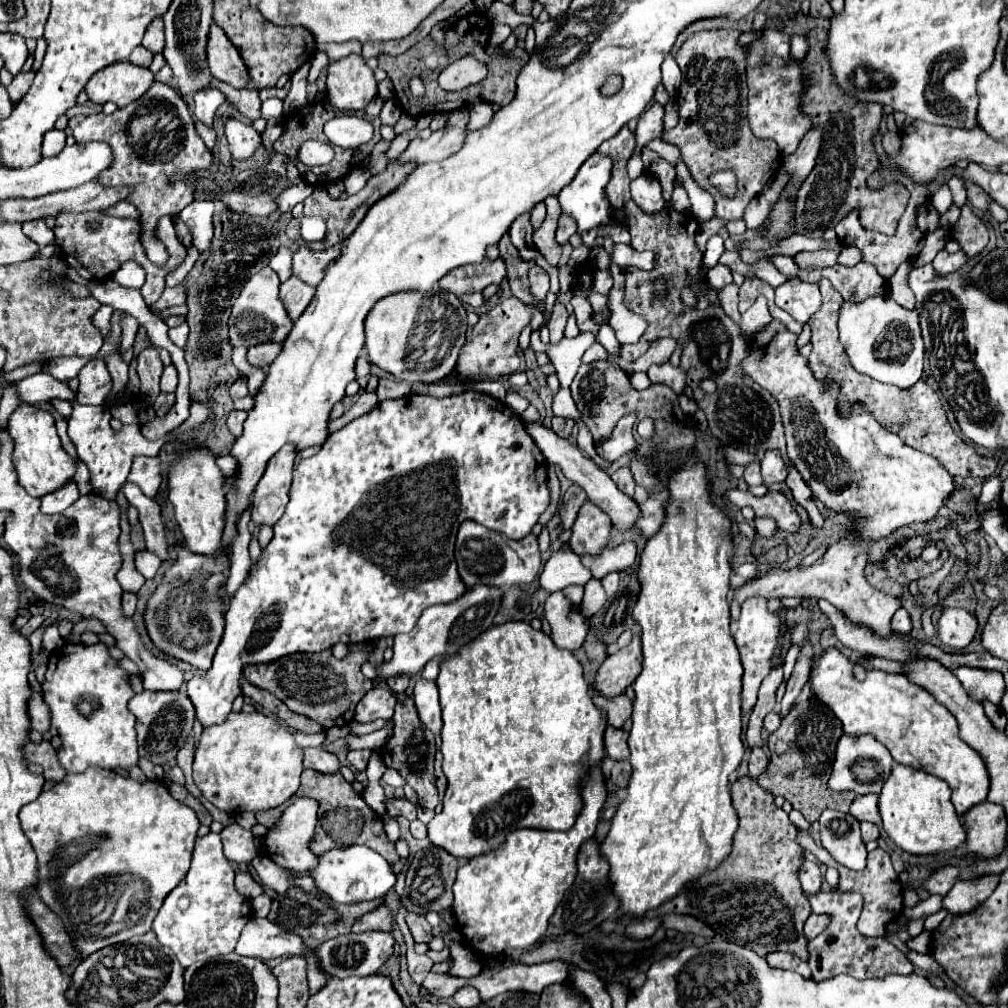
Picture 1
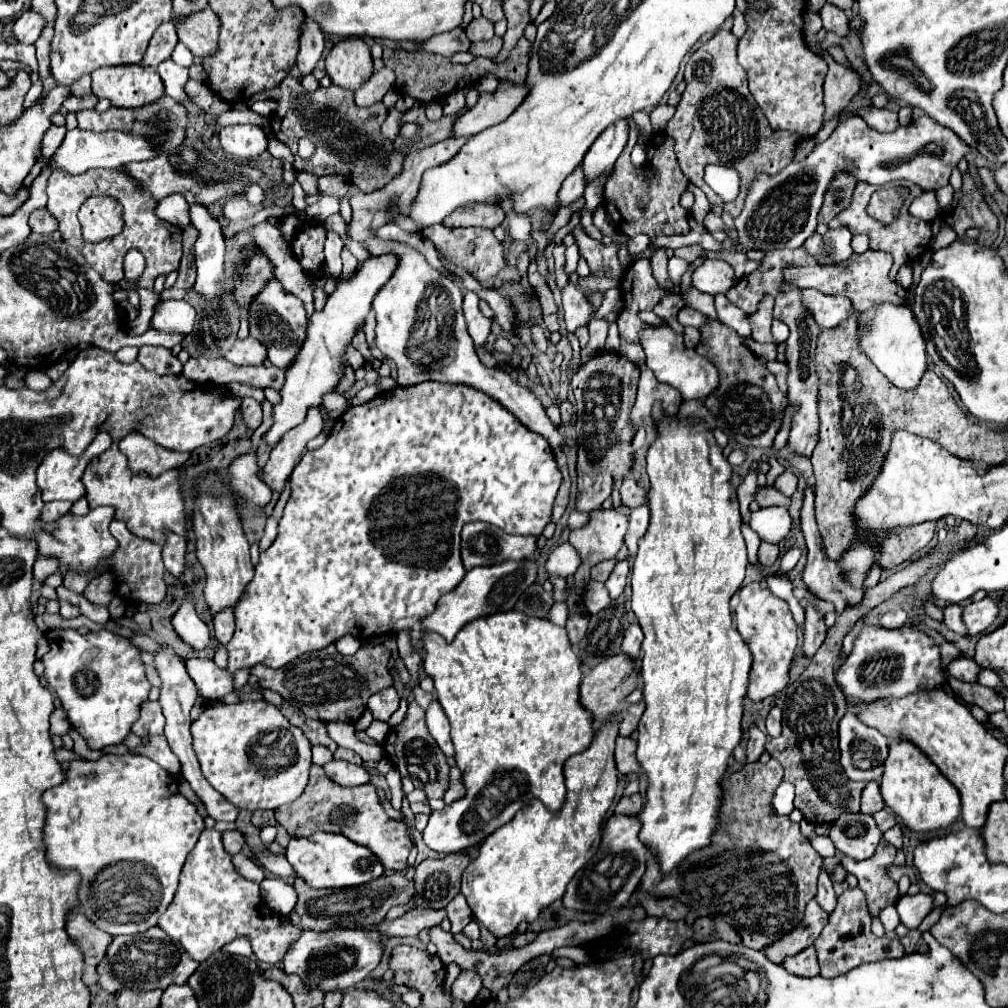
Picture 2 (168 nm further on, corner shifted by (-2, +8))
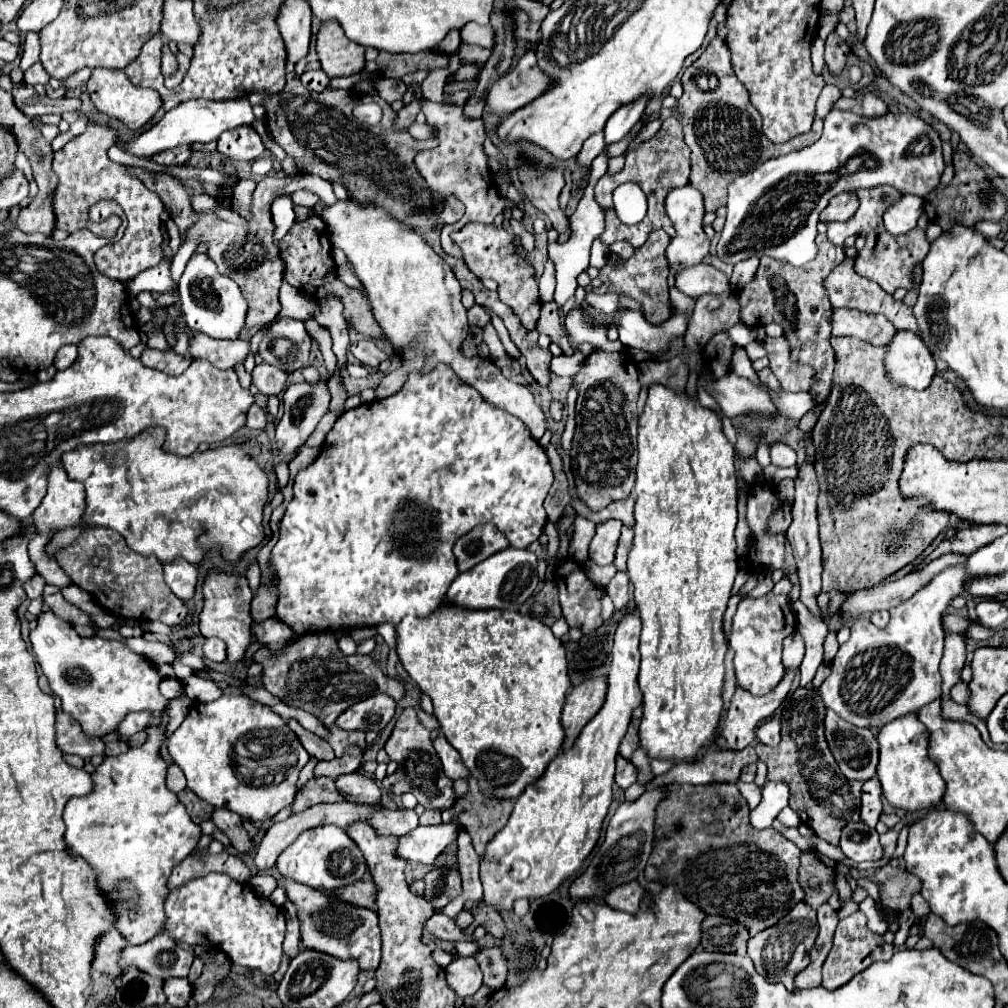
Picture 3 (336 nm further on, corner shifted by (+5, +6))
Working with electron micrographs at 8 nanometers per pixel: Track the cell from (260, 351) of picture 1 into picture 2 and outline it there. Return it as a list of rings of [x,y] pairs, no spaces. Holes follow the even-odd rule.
[[[246,337],[238,339],[224,357],[234,365],[262,365],[266,359],[266,349],[262,343],[256,343],[256,339]]]

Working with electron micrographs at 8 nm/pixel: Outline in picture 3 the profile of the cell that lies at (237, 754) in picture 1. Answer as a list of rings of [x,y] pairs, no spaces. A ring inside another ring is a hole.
[[[223,695],[211,703],[195,703],[181,727],[167,741],[169,757],[187,777],[187,787],[213,807],[225,807],[251,821],[263,821],[291,805],[297,793],[299,771],[309,761],[309,753],[299,743],[297,735],[287,727],[287,721],[273,713],[267,705],[251,701],[245,695]]]

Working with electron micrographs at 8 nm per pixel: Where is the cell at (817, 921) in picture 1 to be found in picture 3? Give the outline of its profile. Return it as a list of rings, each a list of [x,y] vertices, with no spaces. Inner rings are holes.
[[[797,903],[777,925],[757,933],[749,939],[747,955],[753,959],[757,973],[771,983],[783,983],[787,989],[795,989],[793,977],[809,963],[809,951],[817,939],[819,927],[815,911],[807,903]]]

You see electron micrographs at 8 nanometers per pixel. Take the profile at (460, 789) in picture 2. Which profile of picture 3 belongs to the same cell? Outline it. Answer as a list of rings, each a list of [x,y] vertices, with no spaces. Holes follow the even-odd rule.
[[[469,777],[469,791],[463,797],[457,797],[453,803],[453,815],[471,835],[473,847],[479,855],[483,855],[481,851],[485,851],[489,839],[493,839],[493,835],[503,829],[511,809],[511,801],[499,801],[481,795],[473,777]]]

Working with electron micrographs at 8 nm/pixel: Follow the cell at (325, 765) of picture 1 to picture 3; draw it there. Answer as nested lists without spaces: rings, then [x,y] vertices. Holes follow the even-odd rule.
[[[359,771],[337,777],[337,779],[335,779],[335,787],[337,787],[345,797],[351,797],[351,799],[365,797],[365,803],[377,803],[377,801],[381,799],[381,791],[379,791],[375,779],[359,773]]]

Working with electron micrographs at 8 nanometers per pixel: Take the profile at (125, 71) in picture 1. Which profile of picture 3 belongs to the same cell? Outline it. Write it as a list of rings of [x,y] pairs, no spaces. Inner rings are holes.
[[[95,69],[91,73],[91,79],[87,81],[87,93],[101,113],[123,121],[129,129],[139,129],[141,125],[145,125],[161,107],[161,97],[157,91],[147,87],[135,87],[123,71],[115,69]]]

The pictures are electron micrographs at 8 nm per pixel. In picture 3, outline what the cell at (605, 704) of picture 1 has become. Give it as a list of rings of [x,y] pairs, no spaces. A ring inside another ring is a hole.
[[[633,717],[631,723],[629,723],[629,729],[627,729],[627,733],[625,733],[625,737],[621,739],[621,745],[619,745],[619,753],[621,753],[625,759],[629,759],[631,753],[633,753],[633,749],[639,747],[637,729],[639,729],[639,719]]]

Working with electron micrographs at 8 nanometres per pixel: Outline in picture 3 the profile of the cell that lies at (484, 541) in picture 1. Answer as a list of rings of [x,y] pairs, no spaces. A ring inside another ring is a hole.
[[[485,523],[485,525],[477,525],[469,533],[461,535],[453,547],[453,553],[457,557],[459,571],[467,571],[507,547],[509,547],[507,537],[501,535],[497,527]]]

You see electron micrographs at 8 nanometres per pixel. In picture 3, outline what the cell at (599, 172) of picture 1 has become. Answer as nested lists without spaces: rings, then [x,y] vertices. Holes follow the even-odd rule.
[[[643,97],[643,99],[635,101],[635,103],[623,105],[621,109],[617,109],[617,111],[613,113],[613,117],[609,117],[609,121],[605,123],[605,129],[603,129],[605,145],[611,145],[611,143],[621,141],[621,139],[635,127],[635,123],[637,123],[637,121],[641,119],[641,115],[643,115],[645,103],[647,103],[647,97]]]

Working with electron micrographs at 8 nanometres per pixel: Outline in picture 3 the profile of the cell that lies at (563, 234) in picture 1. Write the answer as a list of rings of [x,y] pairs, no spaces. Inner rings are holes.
[[[595,133],[591,135],[583,147],[581,147],[581,153],[577,155],[577,163],[579,167],[589,167],[591,161],[605,149],[605,141],[603,141],[603,133]]]

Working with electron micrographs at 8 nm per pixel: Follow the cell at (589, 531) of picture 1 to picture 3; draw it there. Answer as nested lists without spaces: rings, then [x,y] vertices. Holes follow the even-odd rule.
[[[605,521],[597,525],[597,533],[589,545],[589,559],[597,565],[611,565],[615,559],[615,549],[621,533],[621,521]]]

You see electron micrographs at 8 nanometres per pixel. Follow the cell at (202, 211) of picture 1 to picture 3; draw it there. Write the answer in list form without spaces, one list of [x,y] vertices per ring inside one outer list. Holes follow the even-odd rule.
[[[193,253],[187,261],[187,267],[177,283],[179,289],[179,303],[183,317],[187,325],[199,333],[205,333],[209,337],[217,339],[237,339],[239,331],[245,323],[247,313],[247,301],[243,299],[239,287],[229,277],[221,275],[217,271],[217,265],[213,265],[211,257],[207,253]]]

